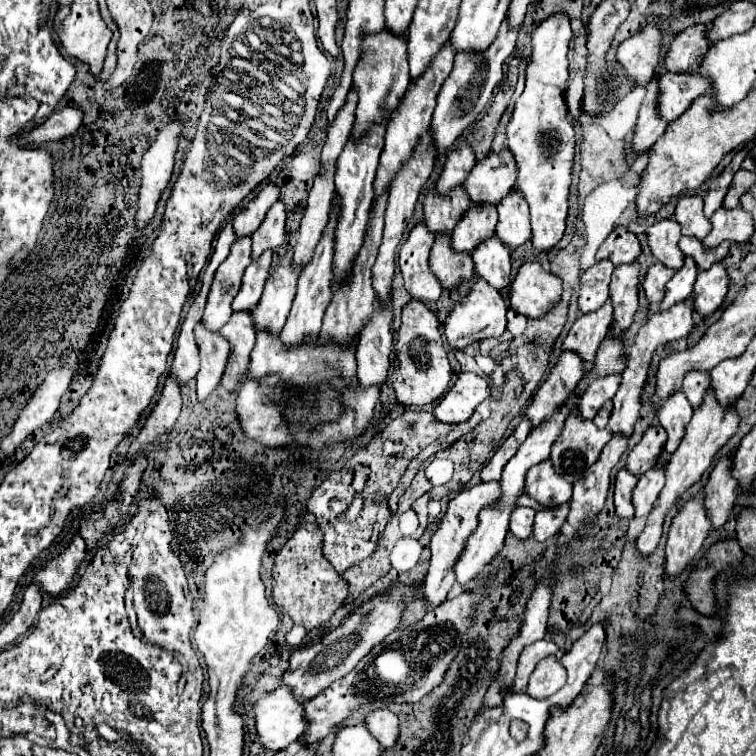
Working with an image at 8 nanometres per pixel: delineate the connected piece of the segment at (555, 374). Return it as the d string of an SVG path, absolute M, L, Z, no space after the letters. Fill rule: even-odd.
M571 350L563 352L557 366L551 370L547 380L535 392L531 404L525 410L525 418L529 418L533 426L549 418L569 398L571 390L577 386L583 374L585 374L583 358Z

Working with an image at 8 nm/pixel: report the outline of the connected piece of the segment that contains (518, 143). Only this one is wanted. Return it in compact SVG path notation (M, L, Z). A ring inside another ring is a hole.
M555 14L541 22L533 32L533 54L527 66L525 90L519 96L513 116L507 124L507 150L517 164L515 190L523 194L531 210L533 248L549 252L565 232L567 220L567 198L571 186L571 170L575 158L575 130L573 118L567 110L567 46L573 32L569 16Z

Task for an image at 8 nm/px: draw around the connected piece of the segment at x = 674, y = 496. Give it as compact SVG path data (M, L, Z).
M707 390L705 394L705 400L701 404L701 408L695 410L691 422L687 424L687 432L685 432L685 438L683 442L679 444L679 448L671 454L667 466L665 466L665 488L661 490L659 494L659 500L653 508L653 512L647 516L647 524L645 524L645 530L637 536L635 540L635 546L639 550L639 554L643 558L651 556L661 540L661 534L663 534L663 522L665 522L665 516L669 514L669 510L675 506L675 502L693 486L701 480L703 472L711 466L715 454L727 444L727 440L731 436L735 436L737 432L737 424L739 424L739 416L735 410L731 410L731 414L723 414L723 410L719 410L719 406L715 406L715 402L711 402L711 390Z

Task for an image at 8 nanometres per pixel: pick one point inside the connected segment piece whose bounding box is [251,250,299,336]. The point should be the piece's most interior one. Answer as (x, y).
(269, 315)

